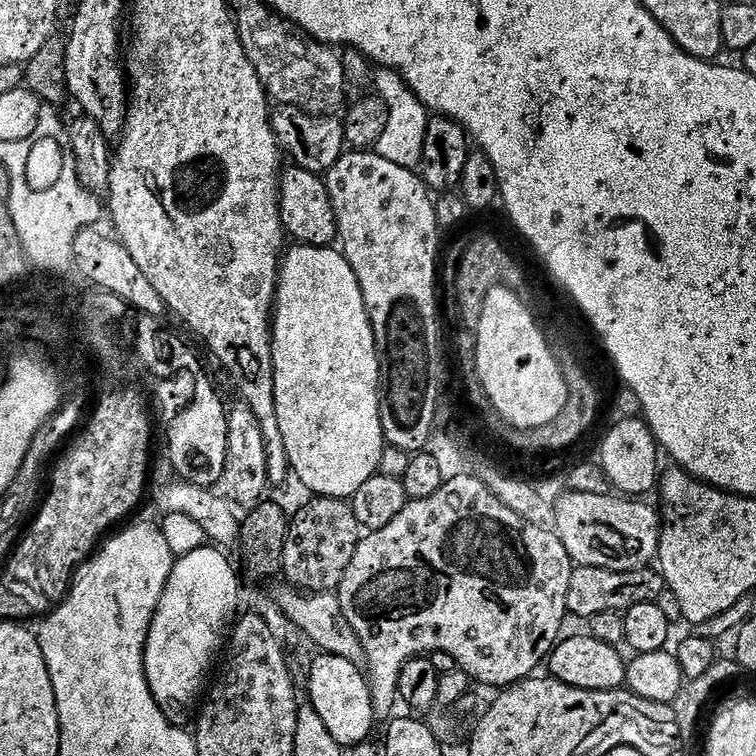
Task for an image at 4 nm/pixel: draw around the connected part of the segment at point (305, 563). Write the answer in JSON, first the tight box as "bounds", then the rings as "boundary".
{"bounds":[283,496,362,594],"boundary":[[[321,496],[295,514],[297,516],[292,524],[290,520],[284,537],[283,575],[288,575],[290,583],[297,584],[308,594],[339,589],[346,566],[350,566],[354,550],[362,539],[362,529],[351,503],[336,500],[333,496]]]}

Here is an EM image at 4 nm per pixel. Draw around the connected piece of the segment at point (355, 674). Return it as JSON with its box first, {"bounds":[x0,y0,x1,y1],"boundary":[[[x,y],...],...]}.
{"bounds":[308,655,374,744],"boundary":[[[317,655],[308,676],[308,696],[312,699],[310,708],[325,723],[333,741],[340,744],[360,744],[372,732],[374,713],[369,681],[361,669],[356,668],[346,658]]]}

